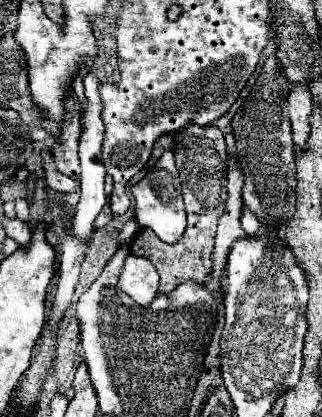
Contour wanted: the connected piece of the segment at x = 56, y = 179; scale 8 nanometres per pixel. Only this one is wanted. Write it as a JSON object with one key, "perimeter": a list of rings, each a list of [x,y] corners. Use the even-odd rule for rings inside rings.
{"perimeter":[[[49,150],[42,152],[44,178],[47,186],[54,188],[56,192],[72,194],[78,190],[78,180],[72,180],[68,176],[58,172],[52,154]]]}

